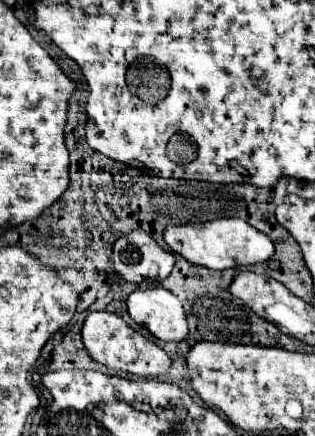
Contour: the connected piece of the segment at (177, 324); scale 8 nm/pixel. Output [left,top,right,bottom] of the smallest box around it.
[128,287,188,341]

